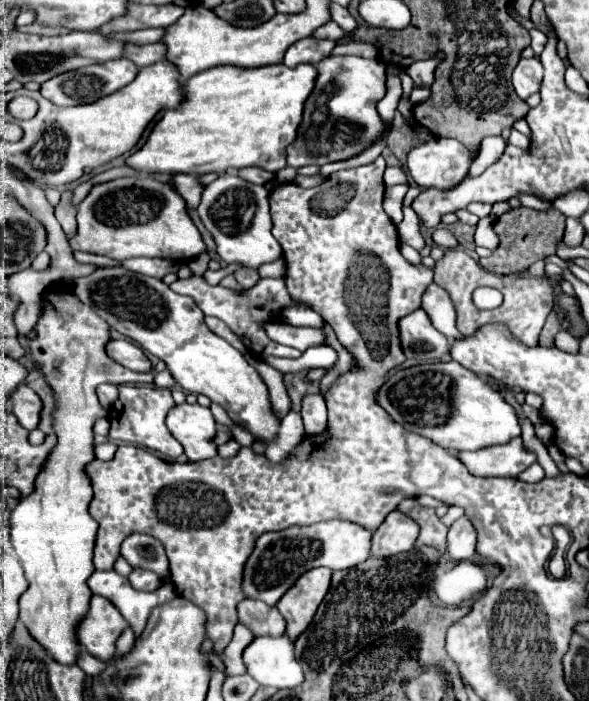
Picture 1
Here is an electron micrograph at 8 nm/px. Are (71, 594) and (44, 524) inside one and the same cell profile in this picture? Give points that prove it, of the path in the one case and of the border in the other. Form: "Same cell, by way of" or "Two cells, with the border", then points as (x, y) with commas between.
Same cell, by way of (72, 581), (64, 556)

